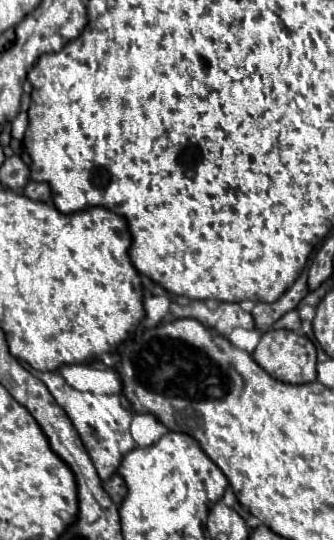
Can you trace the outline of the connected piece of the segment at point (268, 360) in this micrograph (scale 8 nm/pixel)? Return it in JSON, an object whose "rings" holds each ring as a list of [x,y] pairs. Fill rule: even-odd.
{"rings":[[[270,329],[262,335],[252,359],[274,379],[284,383],[310,383],[316,379],[316,347],[308,337],[288,329]]]}

